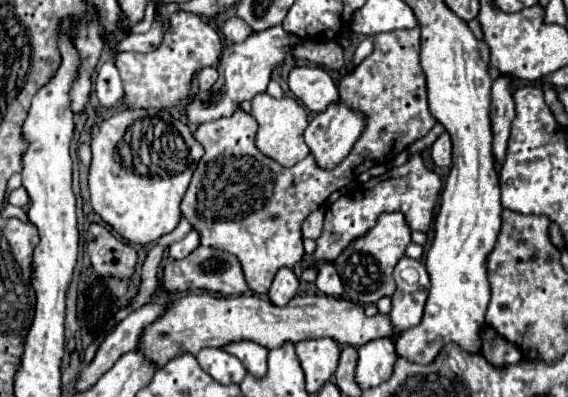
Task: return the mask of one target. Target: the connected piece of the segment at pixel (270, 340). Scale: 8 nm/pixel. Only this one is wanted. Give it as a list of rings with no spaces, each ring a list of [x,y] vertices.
[[[209,293],[201,295],[183,295],[171,303],[171,307],[163,313],[159,321],[149,325],[139,341],[139,349],[163,367],[167,361],[191,353],[197,355],[205,347],[223,347],[231,341],[249,339],[267,349],[281,347],[285,341],[299,343],[303,339],[319,339],[329,337],[341,345],[361,347],[371,339],[393,337],[395,329],[391,325],[389,315],[377,313],[375,317],[367,317],[363,305],[331,295],[295,295],[287,305],[277,307],[271,305],[269,299],[257,297],[253,293],[243,293],[237,297],[213,297]]]

